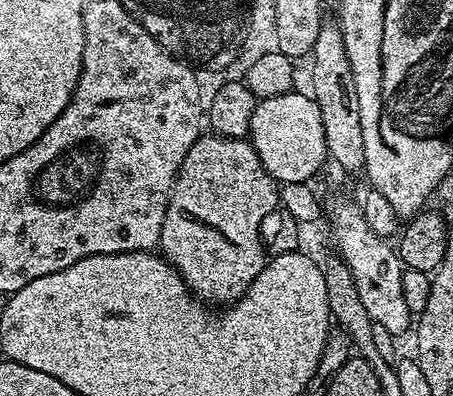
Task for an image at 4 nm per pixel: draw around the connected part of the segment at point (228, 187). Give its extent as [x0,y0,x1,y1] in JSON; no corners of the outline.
[158,134,281,306]

